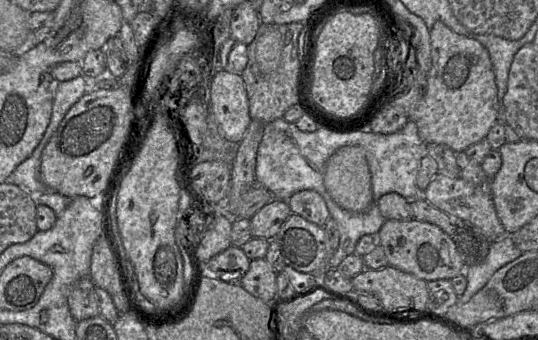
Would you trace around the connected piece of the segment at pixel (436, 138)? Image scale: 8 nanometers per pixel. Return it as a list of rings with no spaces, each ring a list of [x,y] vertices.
[[[437,21],[430,30],[431,68],[427,75],[427,90],[415,109],[415,124],[425,144],[445,144],[454,152],[465,151],[484,139],[493,124],[500,120],[495,73],[487,49],[476,39],[455,33],[443,22]]]

